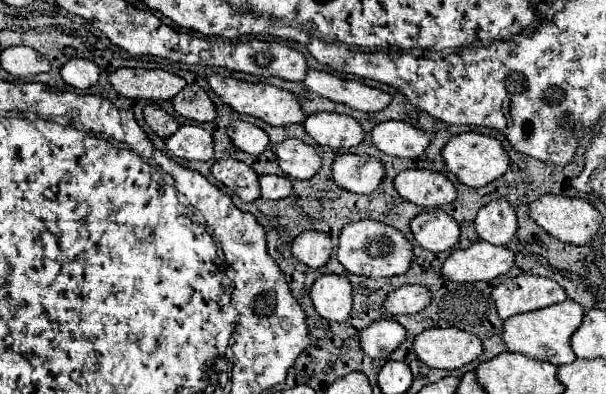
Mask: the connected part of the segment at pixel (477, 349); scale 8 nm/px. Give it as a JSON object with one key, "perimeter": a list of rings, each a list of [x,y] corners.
{"perimeter":[[[429,328],[413,340],[415,356],[429,368],[455,370],[481,356],[481,340],[457,328]]]}

